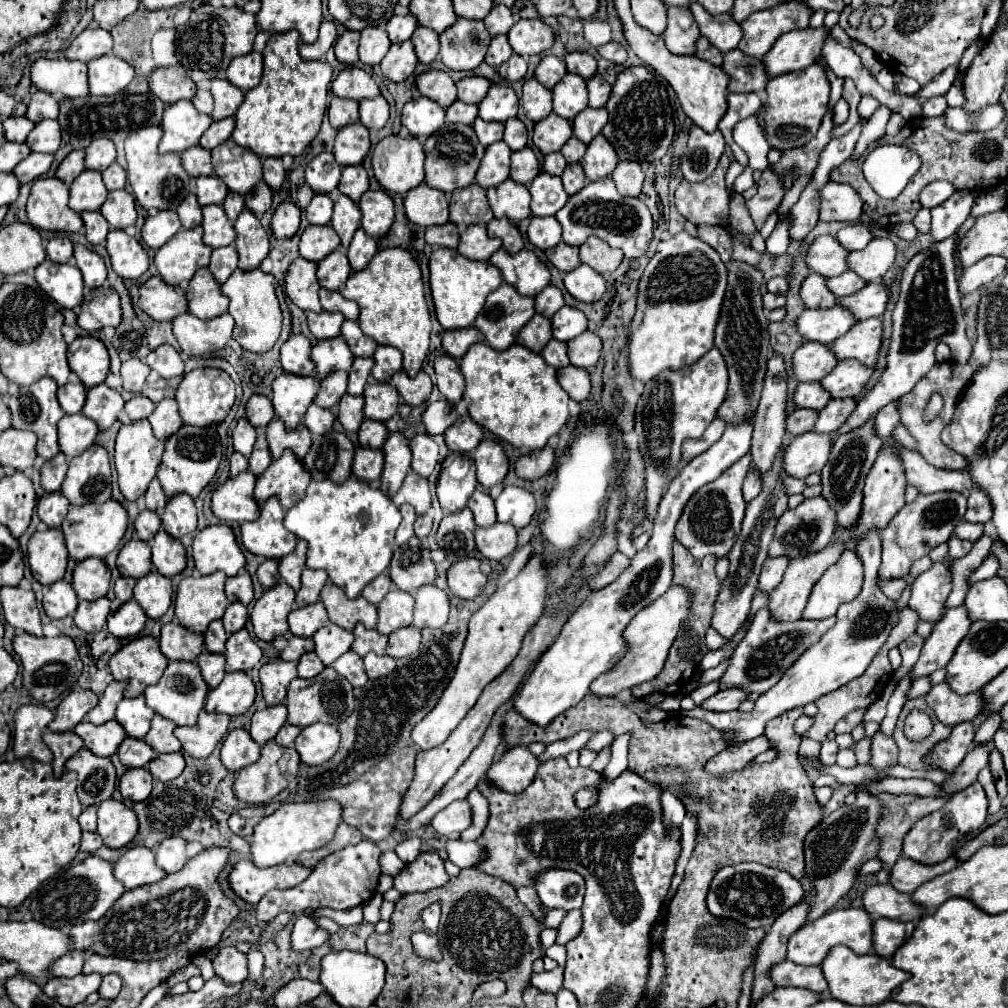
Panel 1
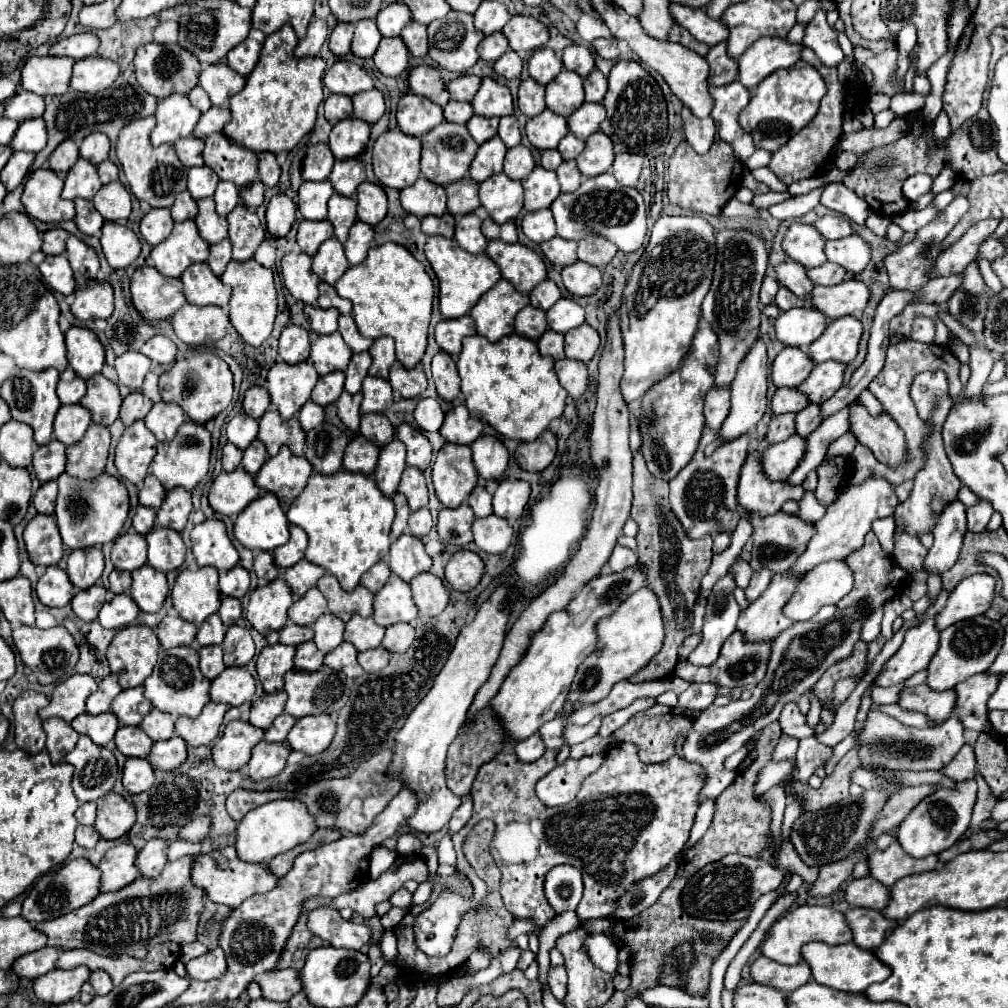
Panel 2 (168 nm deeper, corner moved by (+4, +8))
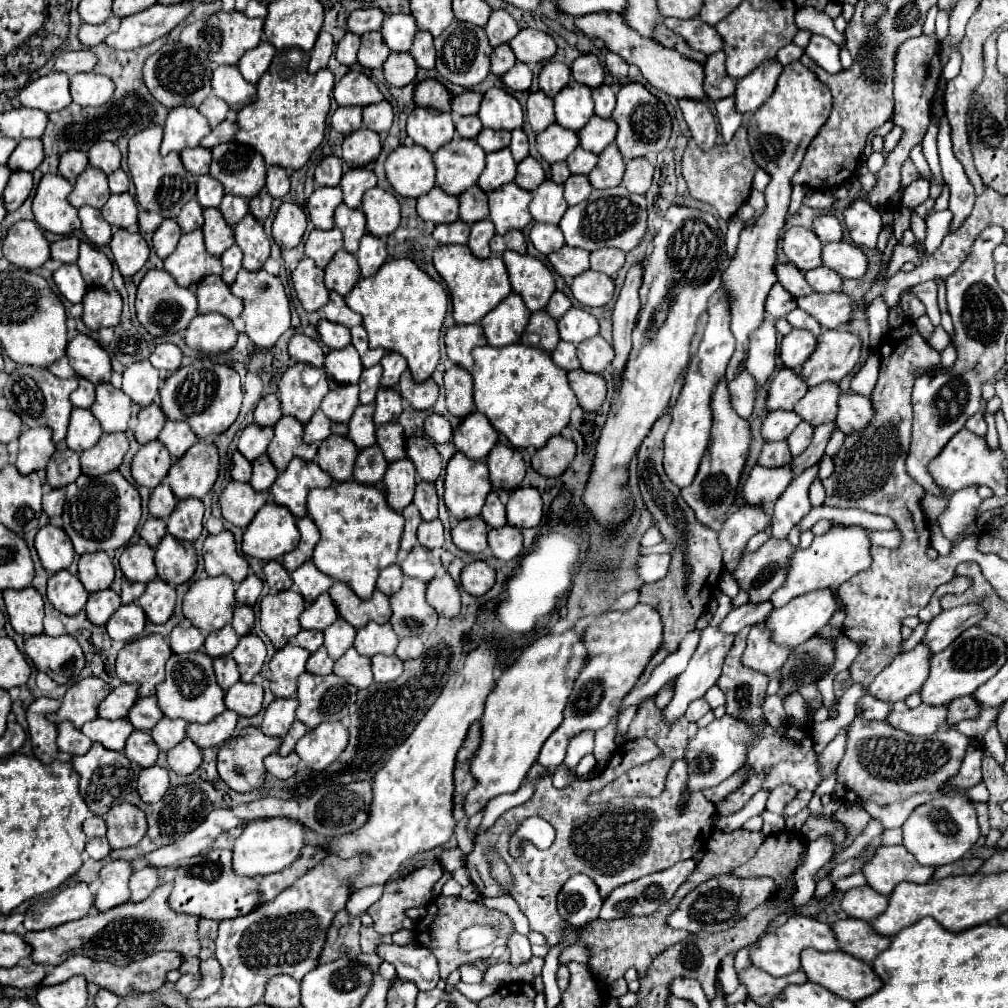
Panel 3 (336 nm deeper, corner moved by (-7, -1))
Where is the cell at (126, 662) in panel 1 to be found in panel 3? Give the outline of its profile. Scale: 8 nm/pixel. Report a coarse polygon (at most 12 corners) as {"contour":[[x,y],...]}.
{"contour":[[161,635],[127,643],[115,663],[123,683],[155,695],[171,647]]}

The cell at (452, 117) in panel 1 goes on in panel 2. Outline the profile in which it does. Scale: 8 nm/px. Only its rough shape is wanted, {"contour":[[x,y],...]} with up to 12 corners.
{"contour":[[450,100],[444,118],[466,124],[474,116],[470,102]]}

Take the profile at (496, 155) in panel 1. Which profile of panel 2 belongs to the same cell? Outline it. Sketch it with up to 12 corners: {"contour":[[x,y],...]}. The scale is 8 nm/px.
{"contour":[[498,136],[478,148],[470,166],[476,182],[502,172],[506,146]]}

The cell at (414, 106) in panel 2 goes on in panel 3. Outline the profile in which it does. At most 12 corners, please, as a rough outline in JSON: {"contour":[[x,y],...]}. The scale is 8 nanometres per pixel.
{"contour":[[415,107],[407,135],[429,153],[455,135],[451,113]]}

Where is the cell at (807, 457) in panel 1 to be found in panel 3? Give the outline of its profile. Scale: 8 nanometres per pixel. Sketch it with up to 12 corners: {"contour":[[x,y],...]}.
{"contour":[[755,465],[743,483],[747,505],[775,503],[793,475]]}

